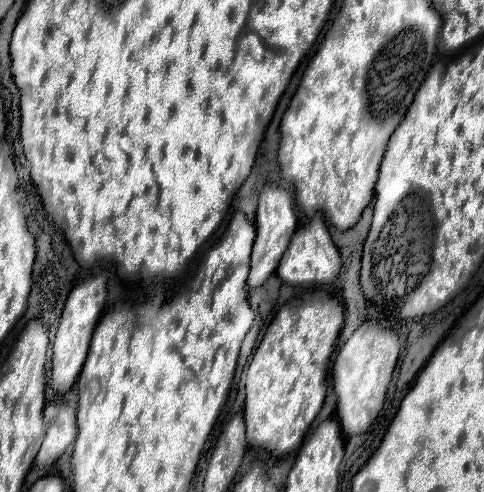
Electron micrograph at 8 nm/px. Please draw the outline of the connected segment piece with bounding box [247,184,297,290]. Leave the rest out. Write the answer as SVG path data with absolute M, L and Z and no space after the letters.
M267 184L259 196L259 208L257 208L257 238L251 254L251 272L247 278L249 290L259 288L265 284L265 280L277 270L277 264L289 246L289 240L297 228L297 216L293 210L293 198L291 192L285 188L279 188L275 184Z

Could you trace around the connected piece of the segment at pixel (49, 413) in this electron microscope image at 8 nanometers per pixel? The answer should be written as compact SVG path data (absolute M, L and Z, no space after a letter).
M47 404L45 424L47 424L47 436L35 460L39 468L53 466L61 458L61 454L67 450L67 446L75 440L77 436L75 408L67 404Z

